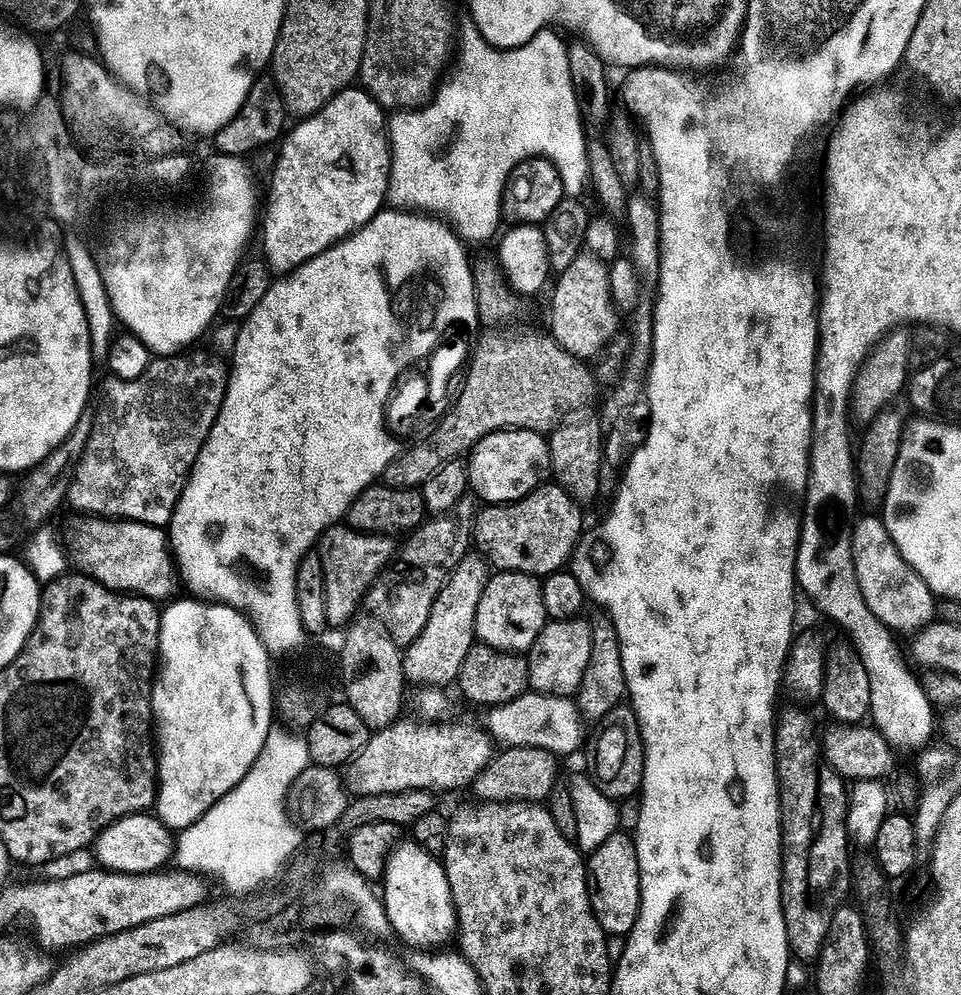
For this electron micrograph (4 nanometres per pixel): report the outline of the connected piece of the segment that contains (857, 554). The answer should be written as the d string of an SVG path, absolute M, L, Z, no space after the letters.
M864 518L853 525L851 550L854 556L855 573L859 589L866 599L867 608L876 618L893 632L915 633L935 621L938 600L926 586L926 582L904 558L893 544L883 519Z

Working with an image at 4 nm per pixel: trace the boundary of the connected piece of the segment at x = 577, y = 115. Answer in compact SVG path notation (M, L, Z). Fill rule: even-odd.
M465 19L464 29L460 32L460 61L456 64L456 73L445 84L443 81L419 110L400 110L389 119L388 139L392 145L394 170L388 179L387 199L393 209L435 214L450 222L461 241L469 245L484 244L487 240L497 239L496 231L500 228L504 207L504 187L522 162L543 156L561 169L573 167L571 179L589 179L590 172L585 167L588 162L586 120L571 82L568 46L552 31L539 32L520 48L501 50L491 48L480 37L475 22Z

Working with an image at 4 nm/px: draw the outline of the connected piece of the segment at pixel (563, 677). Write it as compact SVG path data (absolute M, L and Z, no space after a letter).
M584 618L548 623L526 656L531 691L541 692L544 696L575 697L591 664L593 629L593 625L588 625Z

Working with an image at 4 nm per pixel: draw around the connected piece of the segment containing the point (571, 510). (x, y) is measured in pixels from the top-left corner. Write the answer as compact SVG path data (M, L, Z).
M541 486L537 492L532 492L531 495L516 504L485 507L483 509L485 512L474 522L475 543L479 547L481 544L485 548L483 551L486 553L487 559L502 572L521 572L527 576L543 578L565 571L569 567L572 557L581 547L582 537L586 532L584 512L576 505L576 502L578 502L577 497L562 487Z

